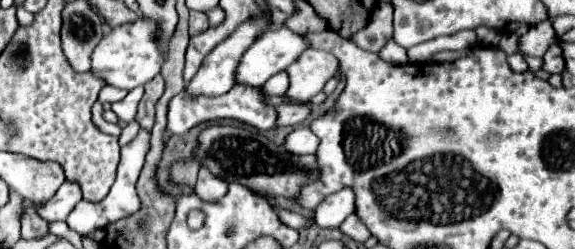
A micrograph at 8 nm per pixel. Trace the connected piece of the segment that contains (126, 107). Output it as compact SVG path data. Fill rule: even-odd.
M136 87L136 89L132 89L122 101L112 103L112 111L118 115L120 123L130 123L130 121L134 121L134 117L136 117L136 107L138 107L138 103L140 103L140 99L142 99L142 93L144 93L144 87Z

